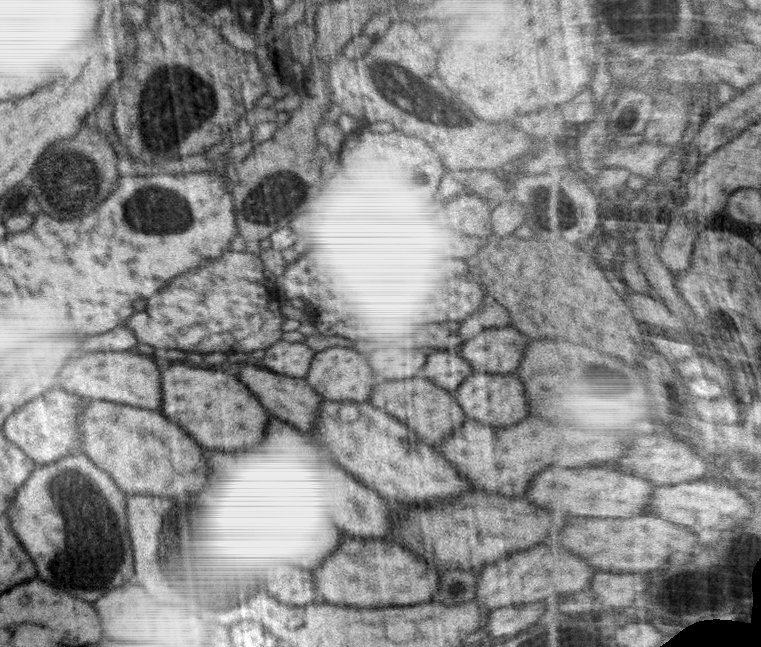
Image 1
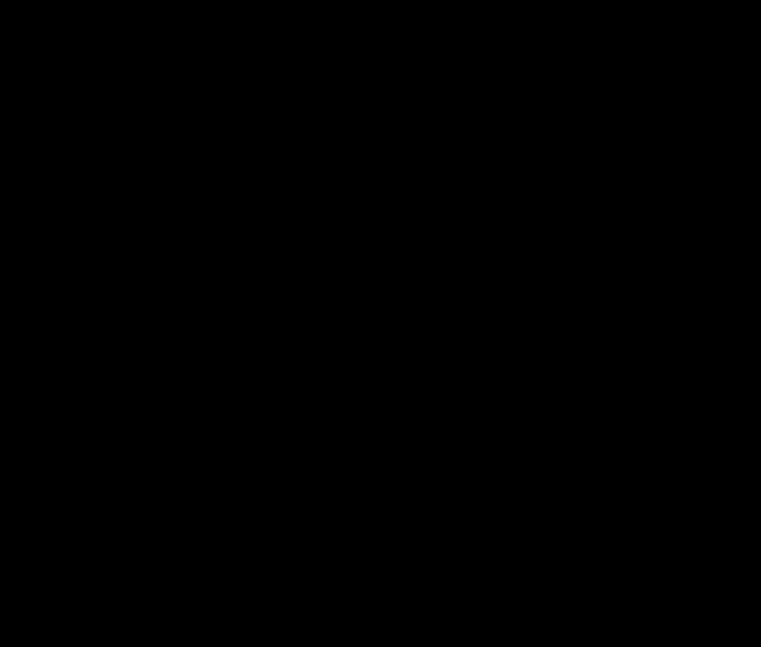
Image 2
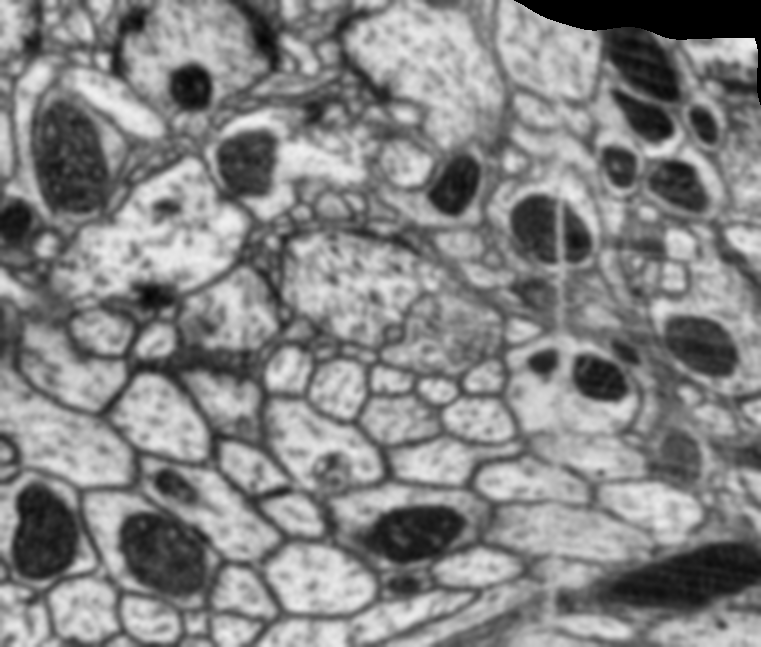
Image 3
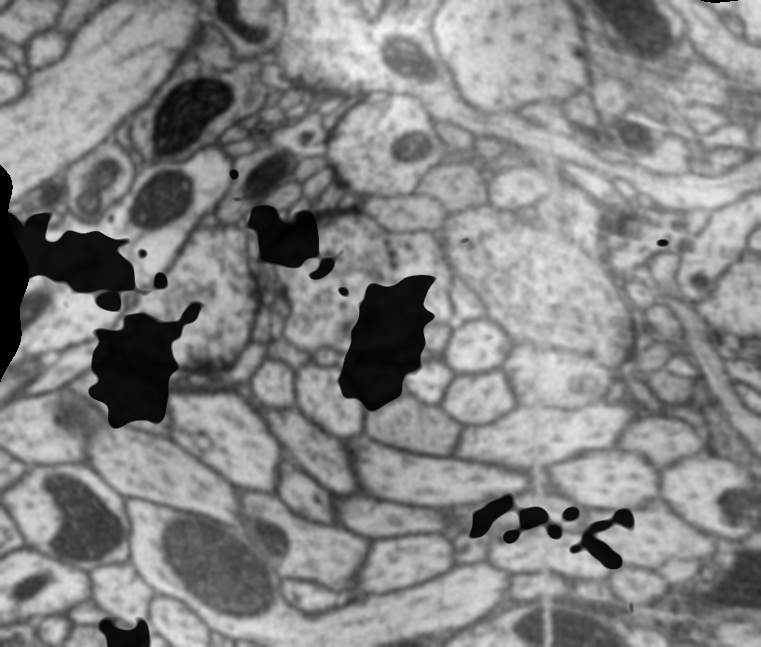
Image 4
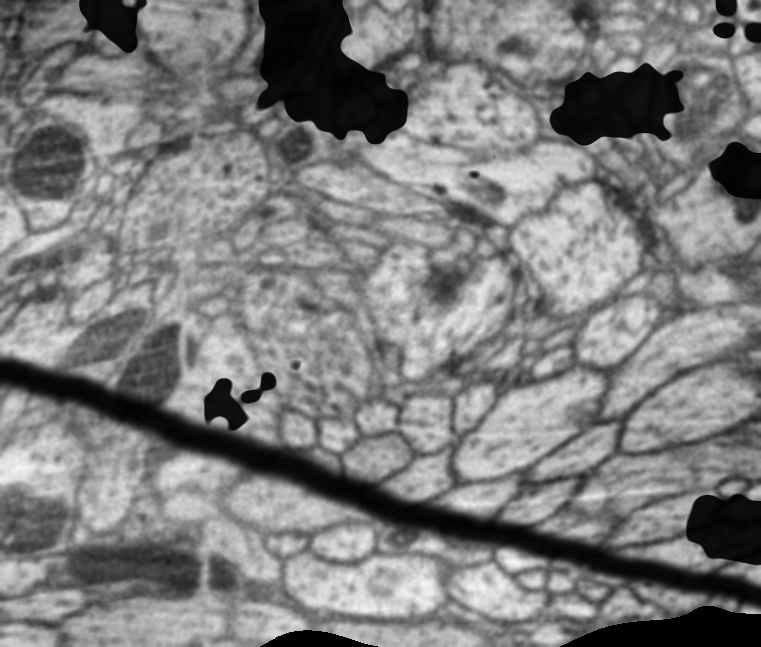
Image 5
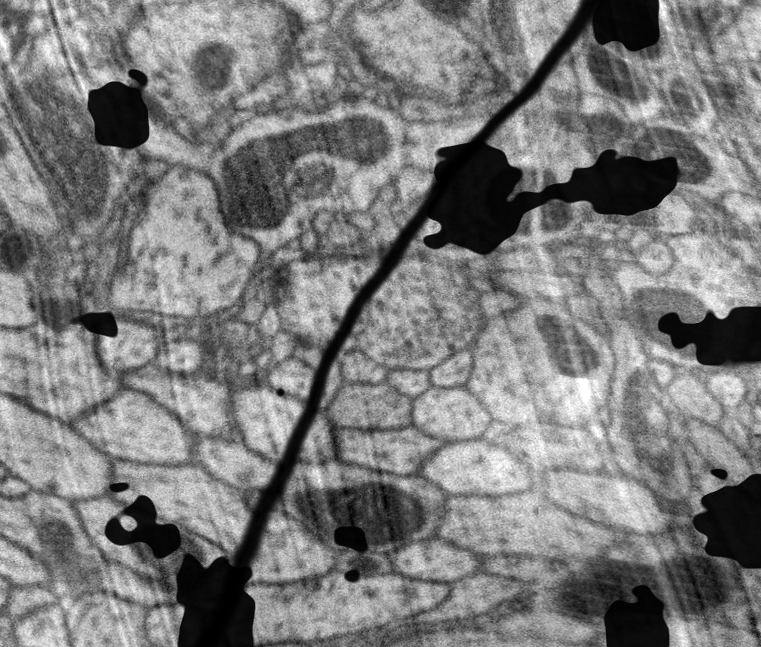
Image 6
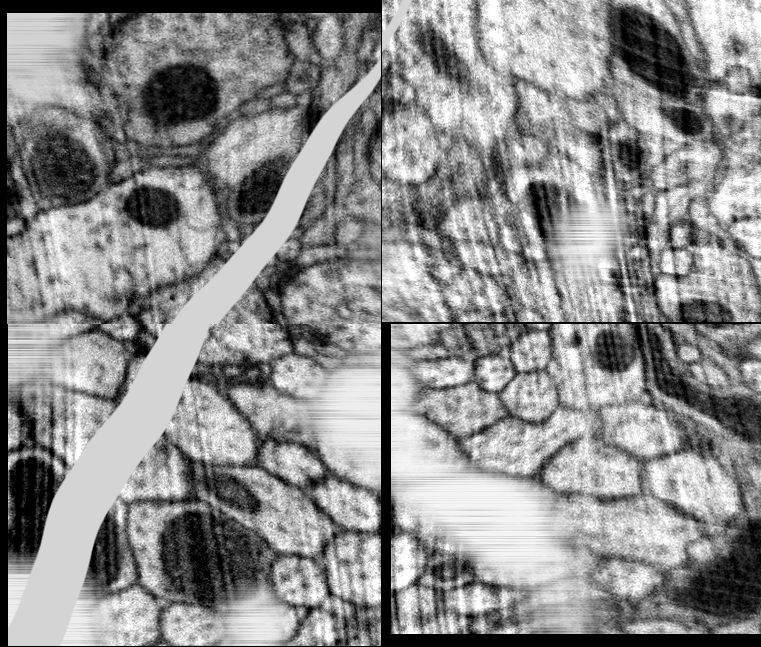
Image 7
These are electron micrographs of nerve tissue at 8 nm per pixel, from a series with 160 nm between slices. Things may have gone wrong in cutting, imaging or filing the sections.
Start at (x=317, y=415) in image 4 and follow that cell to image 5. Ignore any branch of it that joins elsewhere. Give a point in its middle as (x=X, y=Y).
(x=426, y=422)

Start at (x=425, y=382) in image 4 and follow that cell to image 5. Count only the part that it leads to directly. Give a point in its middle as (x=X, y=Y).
(x=336, y=435)

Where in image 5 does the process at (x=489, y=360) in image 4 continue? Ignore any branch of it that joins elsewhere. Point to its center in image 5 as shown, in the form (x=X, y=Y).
(x=297, y=431)

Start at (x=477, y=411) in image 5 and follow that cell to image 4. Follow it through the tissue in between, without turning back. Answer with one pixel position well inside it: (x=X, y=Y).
(x=274, y=384)

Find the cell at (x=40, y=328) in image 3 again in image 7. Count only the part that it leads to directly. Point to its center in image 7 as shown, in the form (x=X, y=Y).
(x=94, y=362)

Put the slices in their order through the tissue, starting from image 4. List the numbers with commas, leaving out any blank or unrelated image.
4, 1, 7, 3, 6, 5

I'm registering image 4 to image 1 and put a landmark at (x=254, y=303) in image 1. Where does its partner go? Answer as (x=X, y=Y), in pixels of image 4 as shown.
(x=234, y=299)

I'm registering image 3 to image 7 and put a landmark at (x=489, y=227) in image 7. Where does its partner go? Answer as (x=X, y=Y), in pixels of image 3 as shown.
(x=481, y=242)

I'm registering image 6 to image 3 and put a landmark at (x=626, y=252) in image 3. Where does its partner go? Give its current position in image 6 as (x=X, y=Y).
(x=612, y=225)

